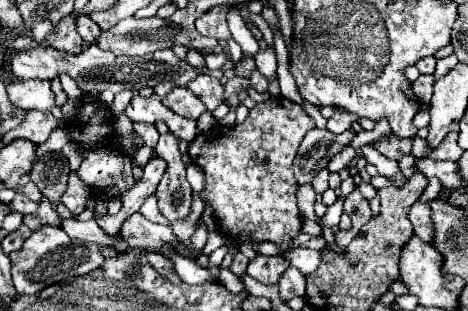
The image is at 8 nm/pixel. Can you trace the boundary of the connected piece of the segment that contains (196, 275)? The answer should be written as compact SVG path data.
M169 255L169 259L173 261L177 275L189 285L199 285L199 283L205 283L205 281L217 281L217 279L211 279L211 273L207 269L197 267L195 259L187 259L183 255L181 257L179 255Z

